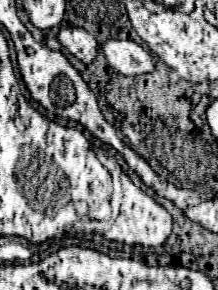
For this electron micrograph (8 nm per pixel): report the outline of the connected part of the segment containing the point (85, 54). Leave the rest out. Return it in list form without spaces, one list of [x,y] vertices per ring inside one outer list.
[[[62,27],[58,33],[58,41],[86,65],[92,63],[98,53],[98,41],[86,29],[80,27]]]

